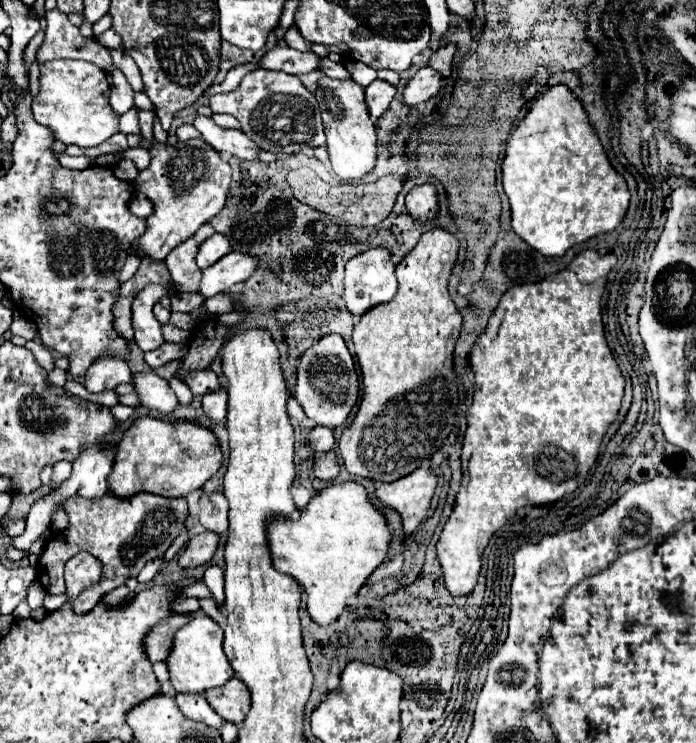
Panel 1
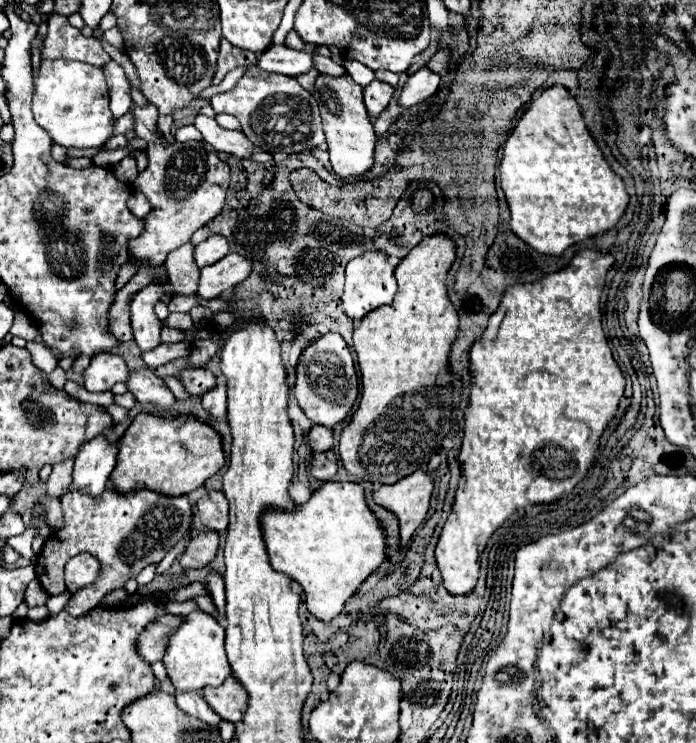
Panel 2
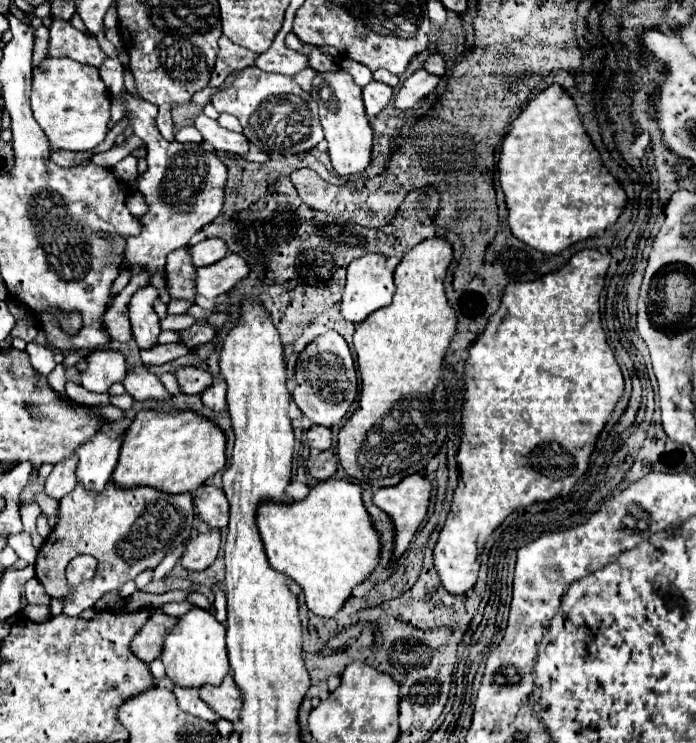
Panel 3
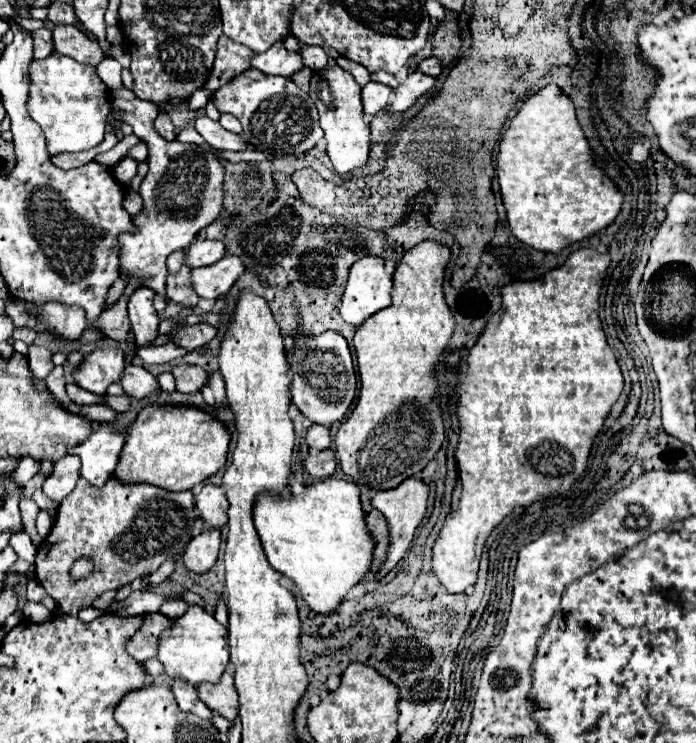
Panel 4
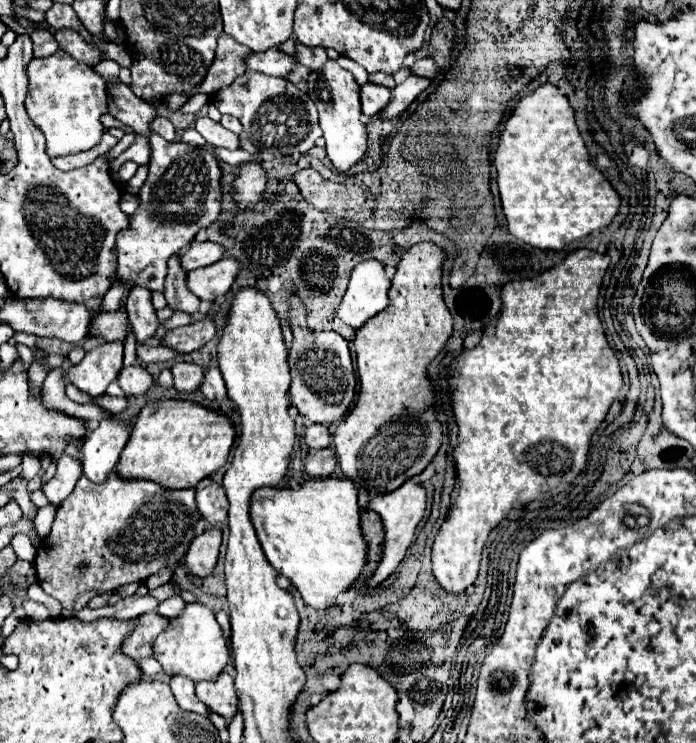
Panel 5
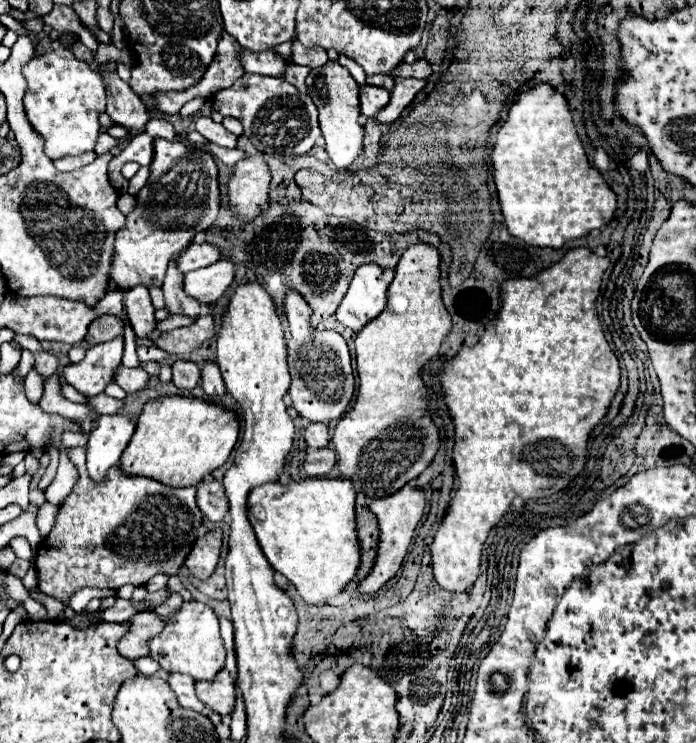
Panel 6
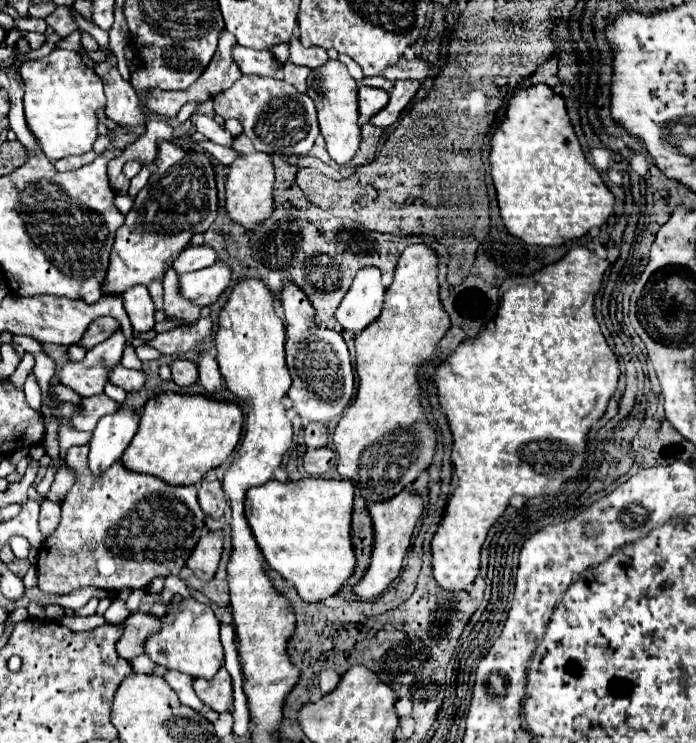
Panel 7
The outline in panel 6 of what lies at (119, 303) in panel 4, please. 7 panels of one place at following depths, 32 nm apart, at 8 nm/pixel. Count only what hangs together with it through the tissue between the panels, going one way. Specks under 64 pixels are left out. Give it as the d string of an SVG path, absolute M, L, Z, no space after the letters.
M104 314L104 316L98 316L90 324L86 340L92 344L100 344L100 342L108 342L116 336L124 336L124 320L120 316Z

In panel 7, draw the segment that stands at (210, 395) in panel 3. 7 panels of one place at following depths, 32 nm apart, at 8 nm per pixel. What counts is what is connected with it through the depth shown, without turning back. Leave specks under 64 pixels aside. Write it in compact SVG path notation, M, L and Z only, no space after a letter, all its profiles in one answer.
M204 354L202 360L198 362L198 370L200 370L200 384L204 386L206 394L220 394L224 390L222 376L220 376L214 356Z

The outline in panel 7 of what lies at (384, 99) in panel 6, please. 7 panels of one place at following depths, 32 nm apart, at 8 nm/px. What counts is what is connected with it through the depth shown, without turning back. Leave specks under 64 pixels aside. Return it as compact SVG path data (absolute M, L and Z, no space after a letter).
M360 86L358 92L358 106L360 106L360 116L372 118L380 108L388 104L388 92L380 88L370 88L370 86Z

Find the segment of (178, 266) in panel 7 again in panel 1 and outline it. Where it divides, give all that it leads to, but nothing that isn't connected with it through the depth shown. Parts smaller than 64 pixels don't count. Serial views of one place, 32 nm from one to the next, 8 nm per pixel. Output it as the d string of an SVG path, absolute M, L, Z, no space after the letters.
M214 234L214 236L210 236L208 240L204 240L200 244L200 250L198 250L198 256L196 256L196 264L204 270L210 264L218 262L222 256L226 256L230 250L232 248L228 244L228 238L220 236L220 234Z

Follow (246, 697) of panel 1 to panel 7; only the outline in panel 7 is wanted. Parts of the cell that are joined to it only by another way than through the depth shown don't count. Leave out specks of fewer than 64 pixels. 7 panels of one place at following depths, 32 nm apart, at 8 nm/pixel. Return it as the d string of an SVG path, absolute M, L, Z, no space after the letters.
M220 668L218 674L212 680L194 680L194 690L198 694L198 698L210 706L212 710L216 710L218 714L228 712L232 700L234 700L234 690L232 690L232 678L228 674L226 668Z

